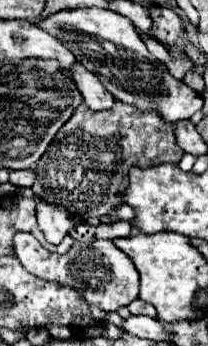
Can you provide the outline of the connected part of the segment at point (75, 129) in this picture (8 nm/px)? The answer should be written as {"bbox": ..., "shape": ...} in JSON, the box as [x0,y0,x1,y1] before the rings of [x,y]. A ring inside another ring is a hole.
{"bbox":[32,102,184,222],"shape":[[[116,102],[108,112],[92,112],[86,104],[80,104],[32,168],[36,174],[32,190],[40,200],[48,200],[48,204],[58,204],[60,208],[64,206],[70,218],[76,216],[86,222],[88,218],[106,216],[122,204],[120,196],[124,194],[132,166],[178,164],[182,154],[184,150],[176,143],[174,124],[164,122],[156,112],[142,114],[122,102]],[[72,164],[80,172],[72,172]]]}

